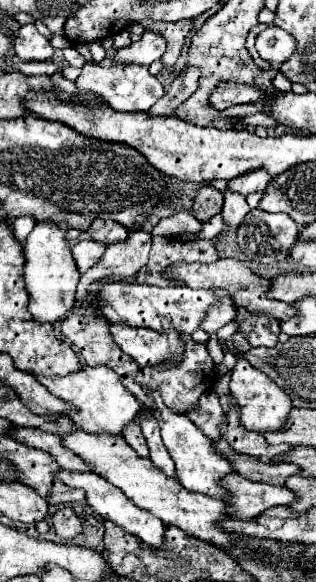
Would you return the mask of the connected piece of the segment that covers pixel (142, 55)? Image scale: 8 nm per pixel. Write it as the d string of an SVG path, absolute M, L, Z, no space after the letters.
M146 28L142 34L142 40L122 50L122 58L124 62L140 62L150 66L154 60L158 60L164 54L164 50L166 50L166 40L162 38L162 34Z

